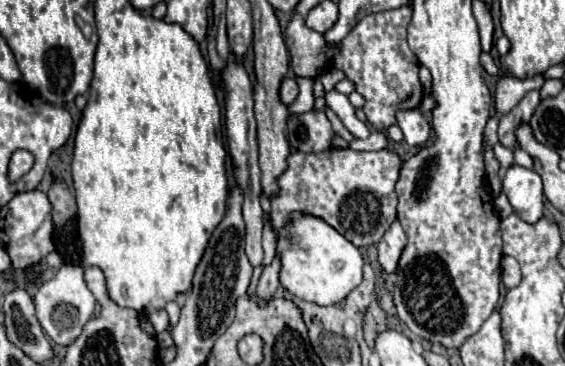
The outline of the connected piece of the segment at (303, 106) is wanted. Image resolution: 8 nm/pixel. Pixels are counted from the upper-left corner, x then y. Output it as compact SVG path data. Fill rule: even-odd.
M297 78L299 82L299 96L295 98L293 104L289 104L289 114L303 114L313 110L313 80L309 78Z

